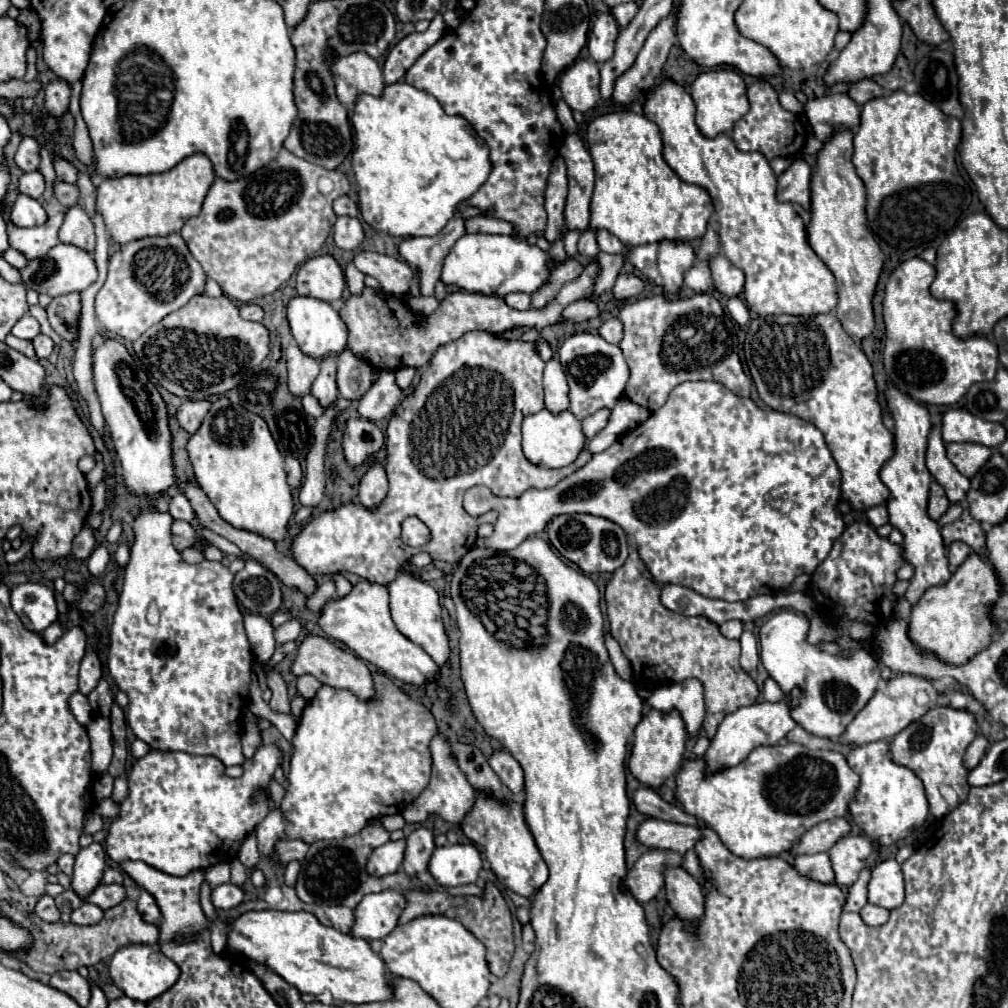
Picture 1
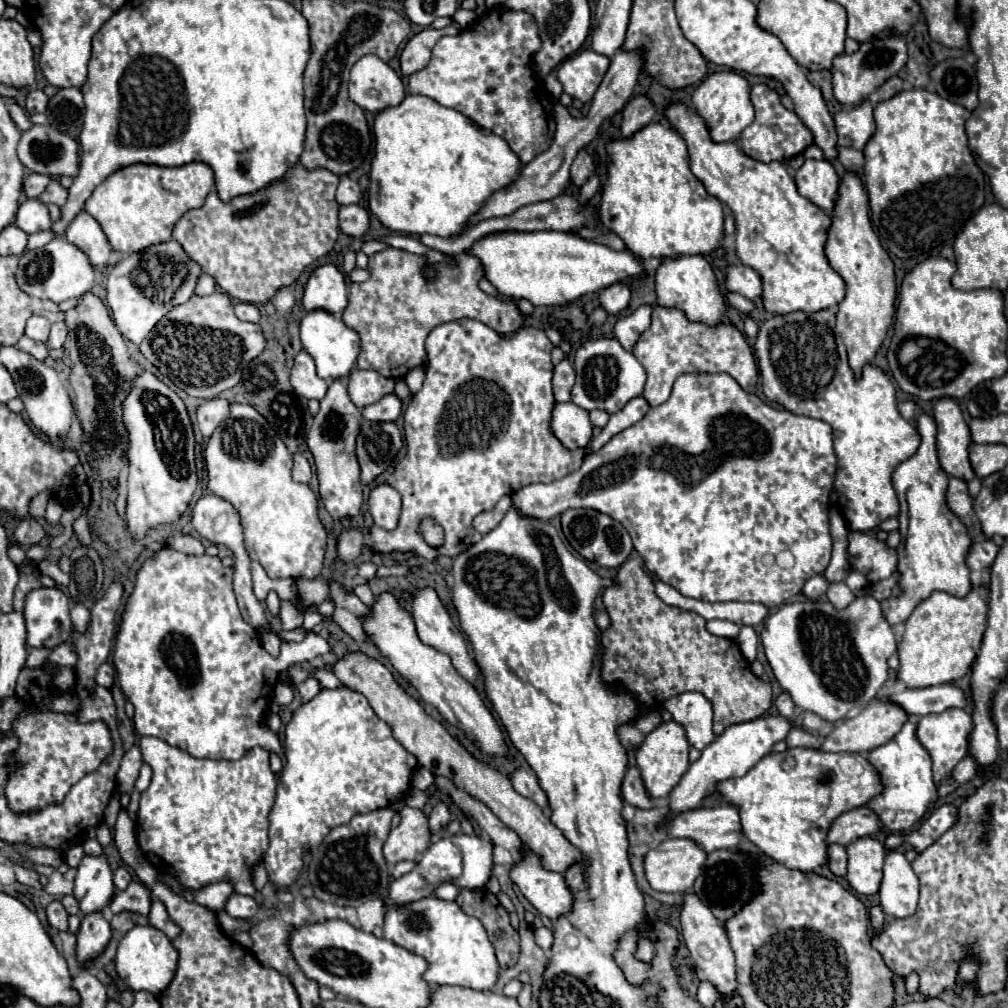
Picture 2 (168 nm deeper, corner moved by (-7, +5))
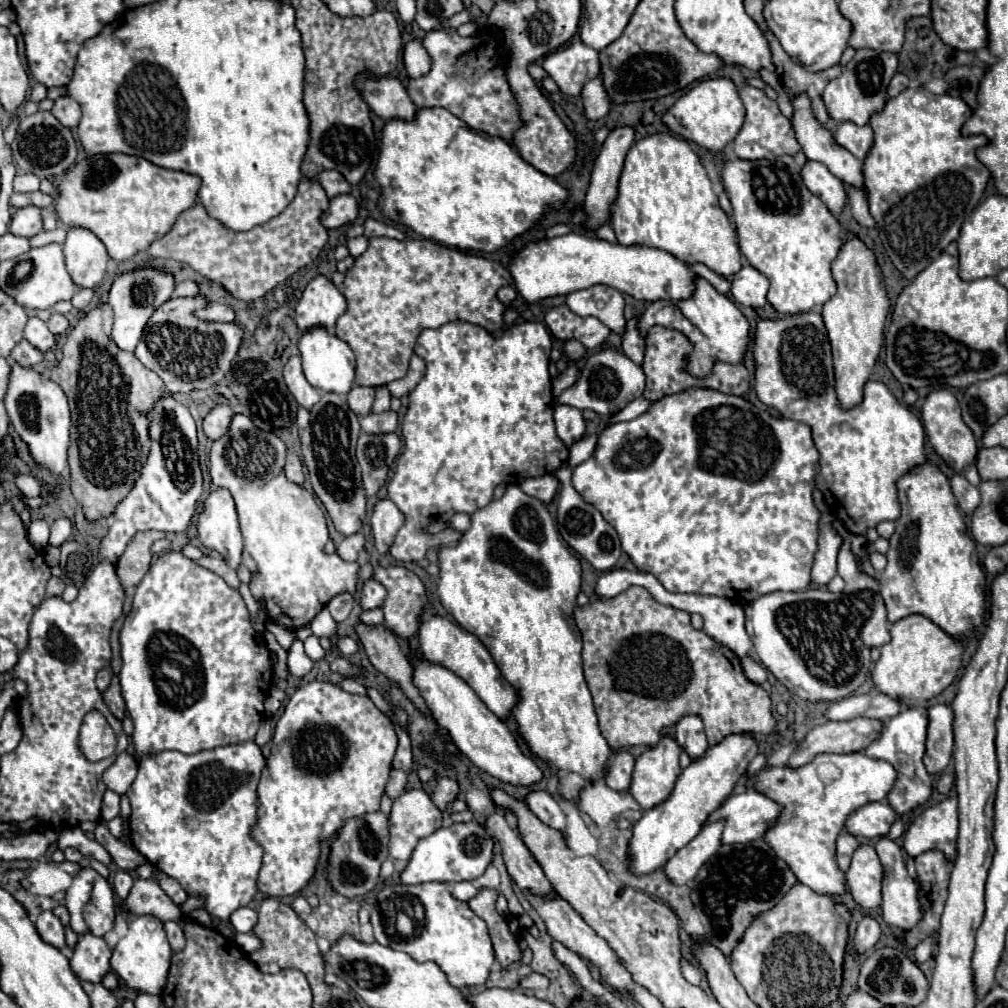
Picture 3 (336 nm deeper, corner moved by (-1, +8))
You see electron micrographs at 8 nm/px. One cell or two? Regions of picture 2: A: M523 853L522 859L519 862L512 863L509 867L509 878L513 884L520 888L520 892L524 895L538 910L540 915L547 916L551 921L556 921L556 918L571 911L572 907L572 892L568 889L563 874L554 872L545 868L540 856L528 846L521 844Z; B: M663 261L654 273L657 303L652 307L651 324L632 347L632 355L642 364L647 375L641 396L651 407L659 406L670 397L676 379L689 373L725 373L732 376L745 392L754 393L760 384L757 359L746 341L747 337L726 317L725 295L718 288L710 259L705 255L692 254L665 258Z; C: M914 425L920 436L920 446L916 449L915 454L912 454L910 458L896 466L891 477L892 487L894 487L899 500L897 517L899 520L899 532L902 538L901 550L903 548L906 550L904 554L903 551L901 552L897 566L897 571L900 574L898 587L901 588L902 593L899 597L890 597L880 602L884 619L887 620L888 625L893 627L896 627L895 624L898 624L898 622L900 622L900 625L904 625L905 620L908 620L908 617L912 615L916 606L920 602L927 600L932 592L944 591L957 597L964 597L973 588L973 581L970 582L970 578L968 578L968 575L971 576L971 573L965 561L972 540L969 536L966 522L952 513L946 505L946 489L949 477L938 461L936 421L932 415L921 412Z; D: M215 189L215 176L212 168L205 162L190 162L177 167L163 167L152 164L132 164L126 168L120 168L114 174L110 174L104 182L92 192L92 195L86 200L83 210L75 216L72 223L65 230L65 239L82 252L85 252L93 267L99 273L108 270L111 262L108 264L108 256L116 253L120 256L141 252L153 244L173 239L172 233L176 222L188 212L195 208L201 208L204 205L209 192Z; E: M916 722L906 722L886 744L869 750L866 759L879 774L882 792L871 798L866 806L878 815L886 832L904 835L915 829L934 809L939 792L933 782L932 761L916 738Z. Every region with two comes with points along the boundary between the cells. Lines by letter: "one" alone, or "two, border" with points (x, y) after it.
A: one
B: two, border (657, 303), (661, 306), (678, 307), (694, 322), (713, 324), (726, 319)
C: one
D: two, border (83, 210), (99, 225), (110, 244), (112, 252)
E: one

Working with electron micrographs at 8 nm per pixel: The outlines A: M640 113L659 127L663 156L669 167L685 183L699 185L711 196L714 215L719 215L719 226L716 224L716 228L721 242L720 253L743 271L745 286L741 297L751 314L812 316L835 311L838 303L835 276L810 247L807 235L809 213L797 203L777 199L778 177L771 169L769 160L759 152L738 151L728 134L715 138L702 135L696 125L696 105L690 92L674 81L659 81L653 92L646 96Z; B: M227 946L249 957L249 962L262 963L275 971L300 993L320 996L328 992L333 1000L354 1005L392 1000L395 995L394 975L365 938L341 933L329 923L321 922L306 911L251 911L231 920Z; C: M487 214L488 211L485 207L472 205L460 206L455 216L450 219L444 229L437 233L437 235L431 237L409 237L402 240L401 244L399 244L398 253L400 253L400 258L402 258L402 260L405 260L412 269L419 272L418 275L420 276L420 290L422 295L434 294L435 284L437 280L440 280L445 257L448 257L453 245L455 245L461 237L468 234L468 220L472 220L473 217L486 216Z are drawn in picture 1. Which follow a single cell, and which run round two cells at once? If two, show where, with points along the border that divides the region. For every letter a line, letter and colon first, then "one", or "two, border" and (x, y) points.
A: one
B: one
C: one

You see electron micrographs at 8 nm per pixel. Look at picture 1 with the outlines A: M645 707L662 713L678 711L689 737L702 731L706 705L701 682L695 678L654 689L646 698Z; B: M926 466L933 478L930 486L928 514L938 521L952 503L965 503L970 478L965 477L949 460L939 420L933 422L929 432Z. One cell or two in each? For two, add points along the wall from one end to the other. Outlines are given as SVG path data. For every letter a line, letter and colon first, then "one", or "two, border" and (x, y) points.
A: one
B: two, border (933, 480), (942, 487), (951, 503)

